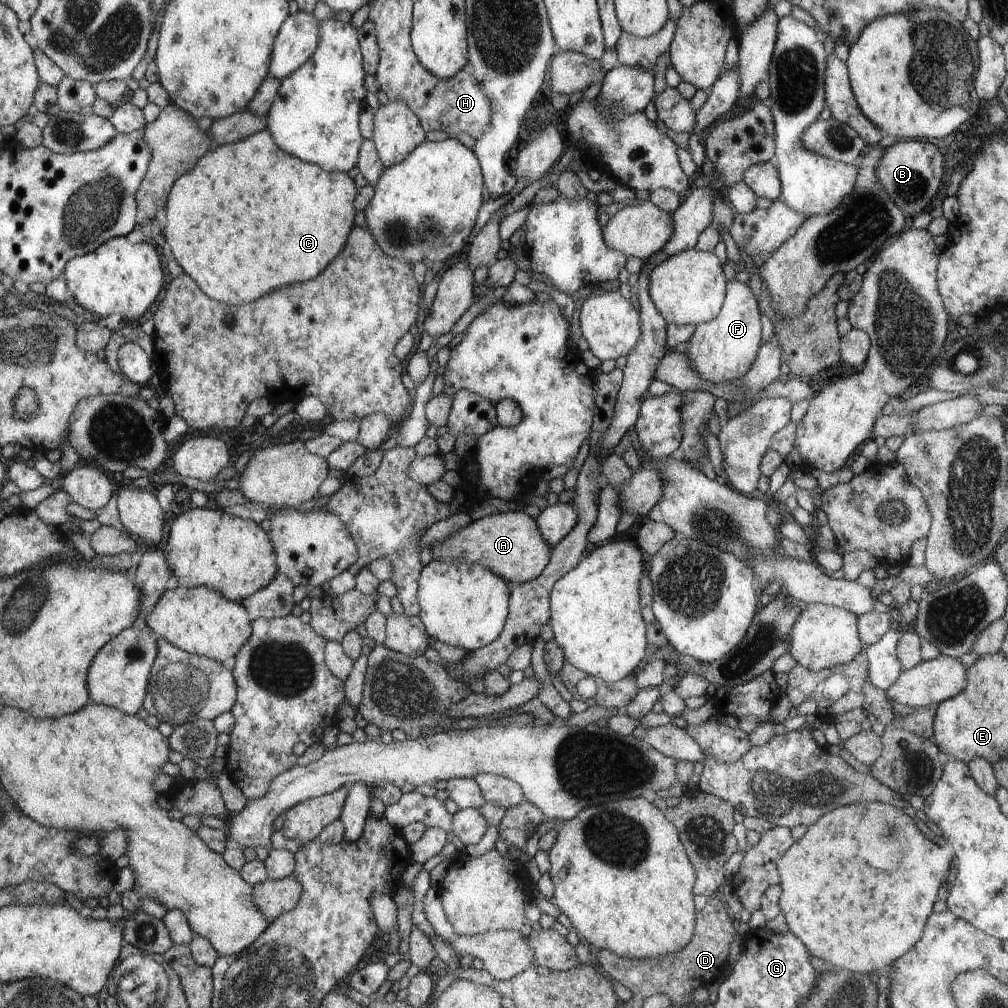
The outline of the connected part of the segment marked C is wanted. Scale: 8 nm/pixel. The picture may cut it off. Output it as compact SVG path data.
M264 129L254 132L252 136L248 136L244 140L212 147L201 159L198 159L197 166L173 184L169 203L166 204L166 212L162 219L161 231L165 242L170 244L170 250L176 262L182 267L184 273L193 277L194 282L198 284L206 296L229 305L240 306L261 299L262 296L278 291L282 287L305 283L307 280L314 280L316 276L320 275L345 250L346 243L354 228L356 194L358 194L356 184L348 174L326 172L326 169L321 166L298 160L296 156L290 156L290 153L283 150L274 140L274 136Z

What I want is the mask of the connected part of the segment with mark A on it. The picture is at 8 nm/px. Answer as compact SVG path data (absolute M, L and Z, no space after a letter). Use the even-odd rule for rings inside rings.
M508 511L474 520L462 530L452 534L434 546L432 561L456 561L457 563L475 562L485 565L490 572L505 577L513 584L534 580L549 564L553 545L542 536L537 520L524 512Z

